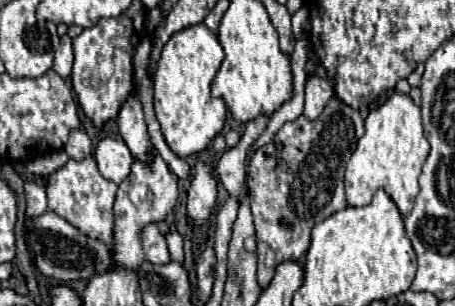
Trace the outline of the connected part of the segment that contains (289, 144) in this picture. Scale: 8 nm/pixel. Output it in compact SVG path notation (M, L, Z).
M331 98L317 120L307 120L305 116L299 116L293 122L285 122L283 128L275 134L273 142L269 144L269 150L265 144L255 152L247 170L247 188L251 194L249 198L257 232L257 258L259 258L257 282L261 288L265 288L273 280L277 264L285 260L299 260L307 252L313 224L319 224L333 212L343 210L347 206L343 174L347 160L353 154L353 148L357 146L357 140L361 136L363 136L363 118L359 110L349 108L337 98Z

